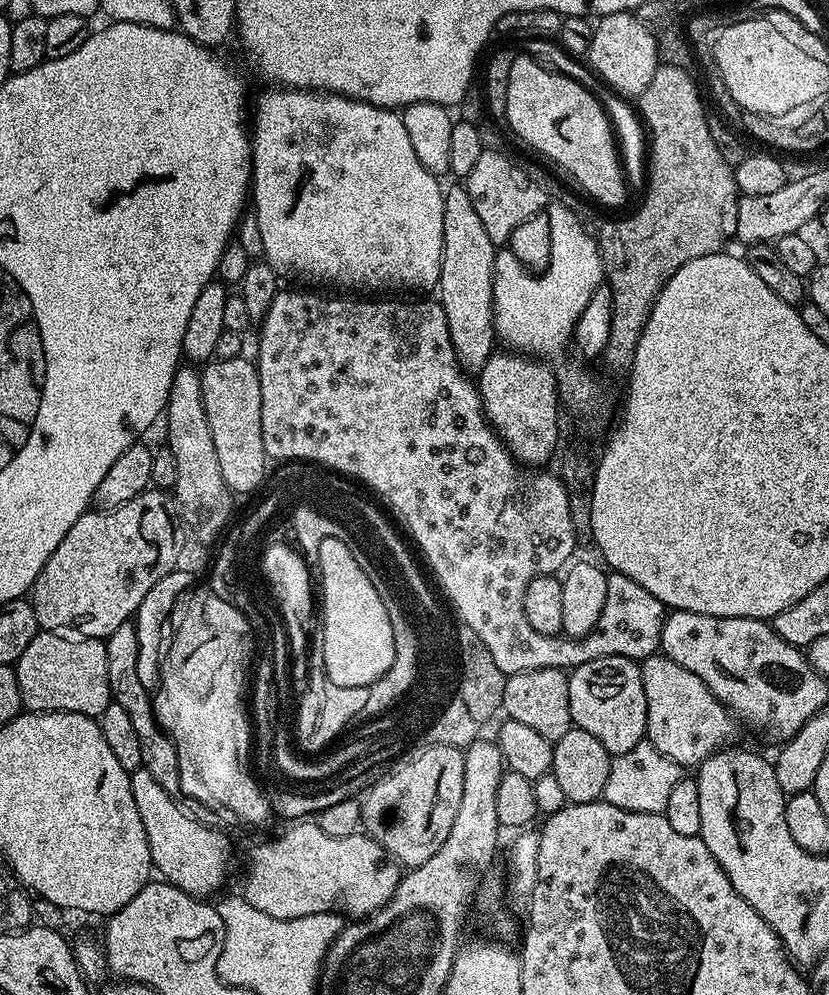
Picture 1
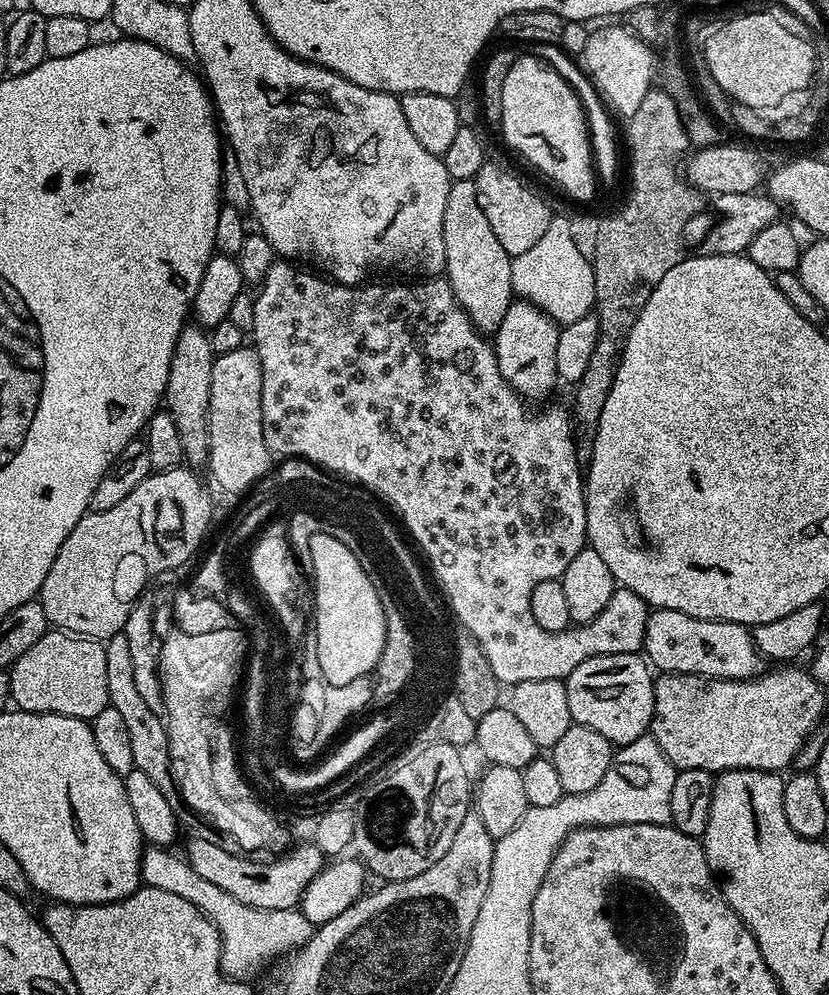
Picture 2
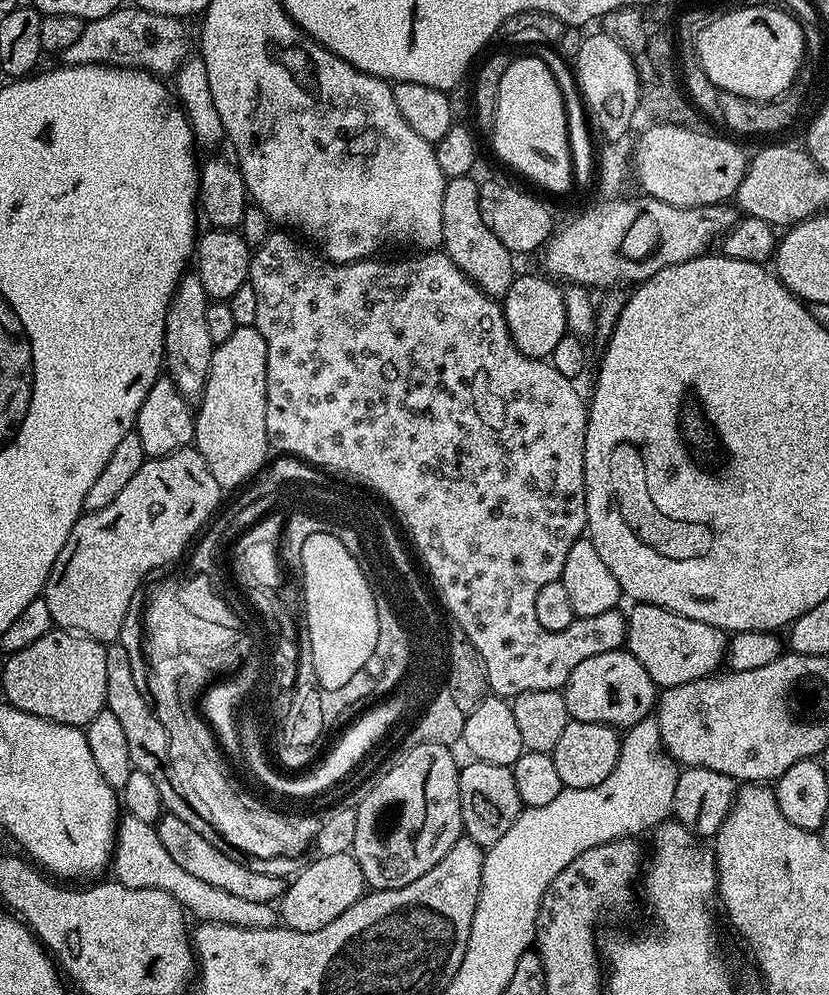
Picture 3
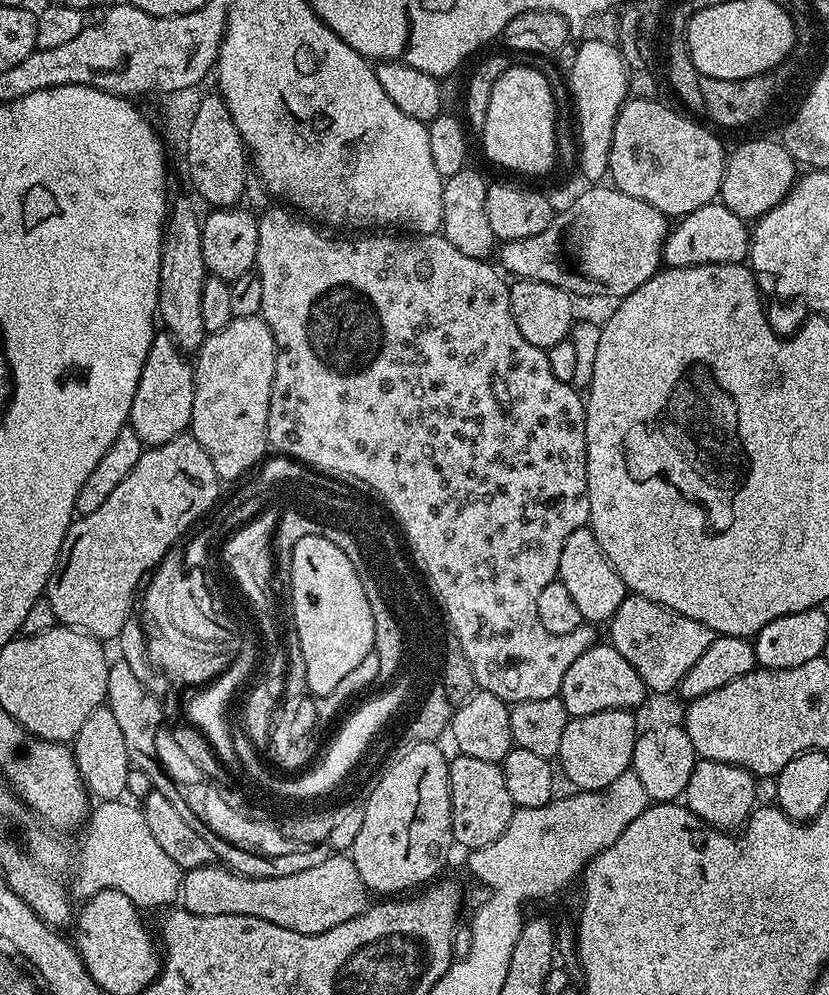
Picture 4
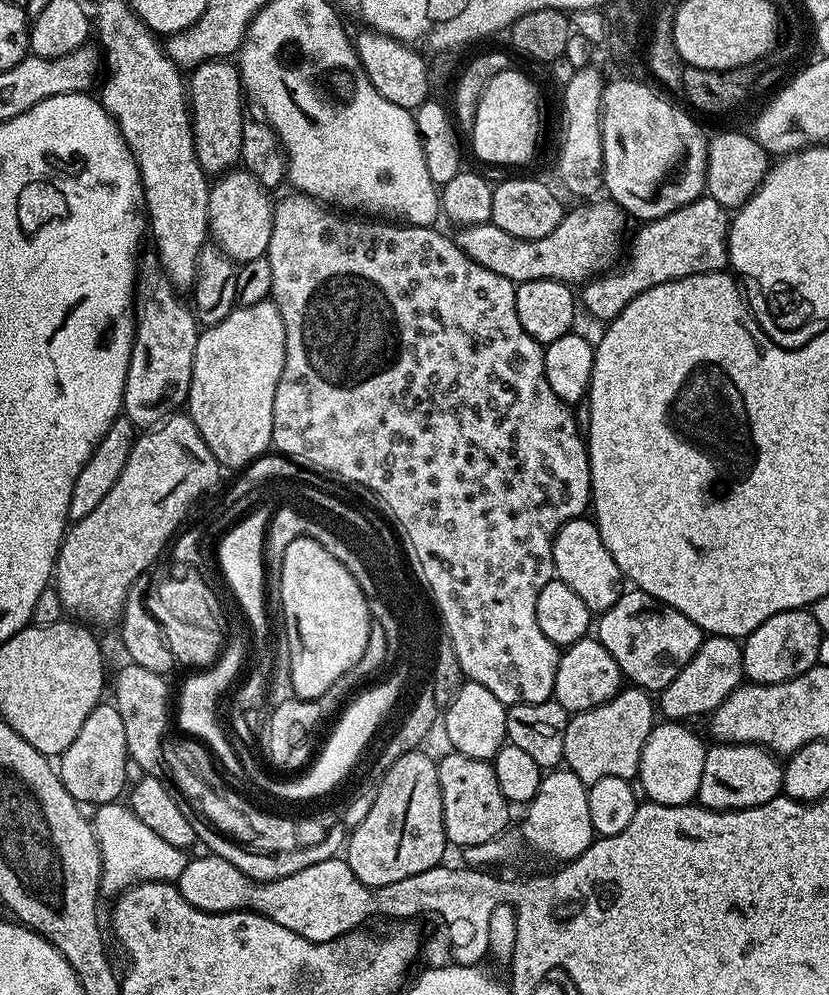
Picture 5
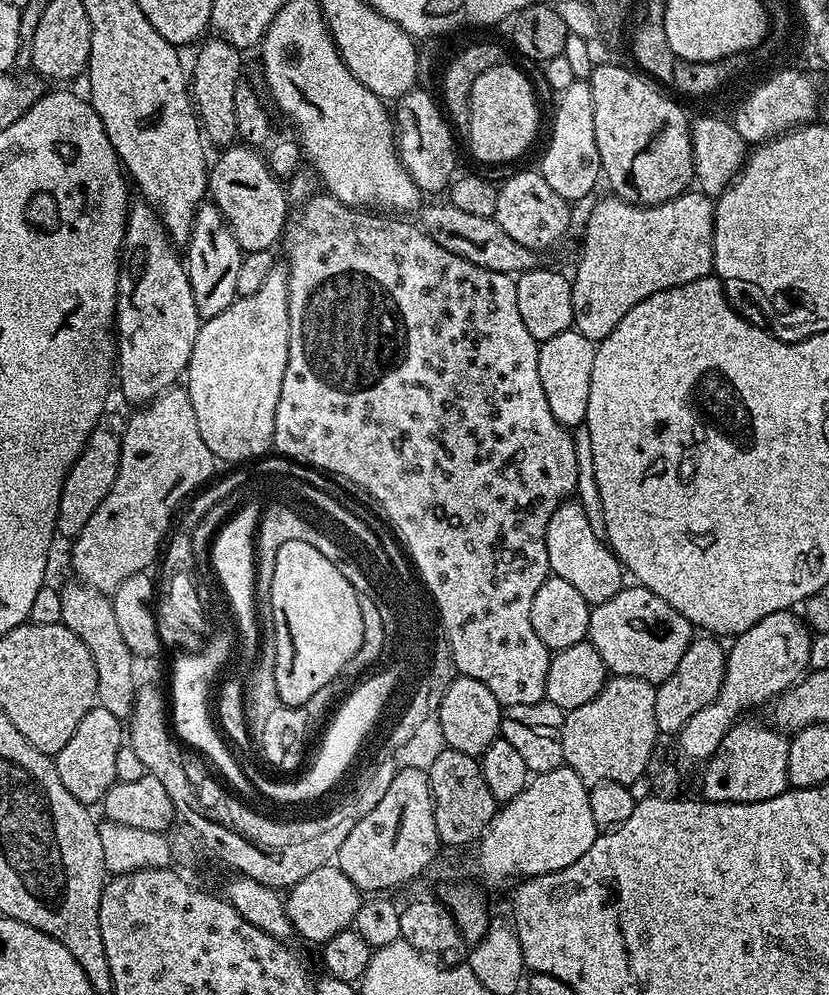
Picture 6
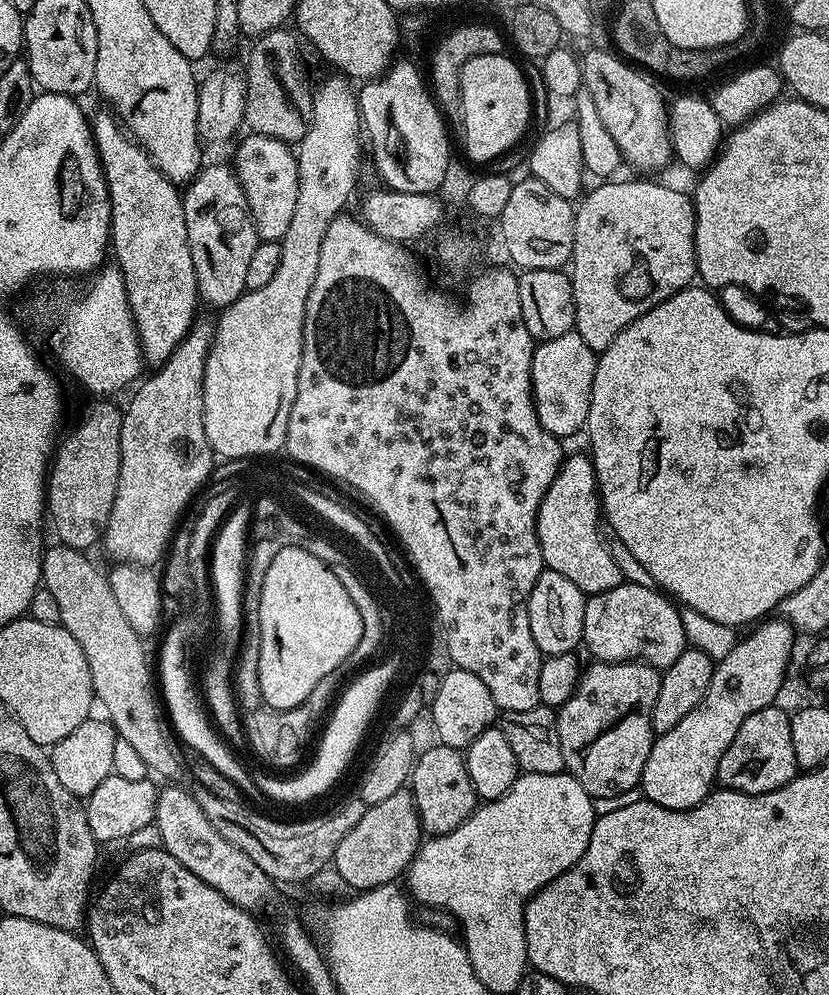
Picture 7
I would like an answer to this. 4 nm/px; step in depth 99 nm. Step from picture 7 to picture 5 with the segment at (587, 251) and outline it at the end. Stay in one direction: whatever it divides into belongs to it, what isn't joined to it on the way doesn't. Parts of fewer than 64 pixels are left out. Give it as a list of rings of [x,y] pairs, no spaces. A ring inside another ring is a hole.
[[[707,194],[700,196],[694,202],[690,202],[686,206],[682,206],[678,210],[674,210],[670,214],[666,214],[662,218],[658,218],[657,220],[647,221],[643,225],[644,228],[640,233],[637,234],[636,237],[631,237],[630,240],[630,248],[632,244],[632,257],[628,260],[628,265],[625,266],[621,272],[613,271],[611,274],[601,275],[599,278],[593,278],[587,283],[583,285],[582,291],[584,291],[584,300],[582,296],[582,304],[588,307],[588,312],[592,316],[597,316],[601,322],[607,322],[609,320],[613,320],[618,313],[621,312],[634,298],[638,298],[638,294],[642,294],[646,290],[650,290],[654,286],[658,286],[659,284],[665,284],[666,282],[670,282],[671,280],[677,280],[678,278],[686,278],[687,276],[693,276],[694,274],[698,274],[699,272],[722,272],[725,271],[729,267],[728,263],[728,226],[730,223],[730,212],[729,209],[722,207],[718,202],[714,202],[714,198]]]

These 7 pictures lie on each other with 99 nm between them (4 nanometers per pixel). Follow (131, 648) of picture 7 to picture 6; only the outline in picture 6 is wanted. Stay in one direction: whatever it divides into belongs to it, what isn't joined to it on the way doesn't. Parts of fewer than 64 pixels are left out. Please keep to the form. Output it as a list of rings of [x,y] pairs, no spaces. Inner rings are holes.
[[[77,580],[62,584],[60,597],[61,623],[86,643],[86,648],[90,650],[91,657],[95,660],[95,672],[98,674],[96,696],[99,707],[109,710],[110,714],[121,720],[127,719],[132,713],[138,687],[138,680],[134,678],[136,658],[123,641],[118,622],[115,621],[111,599],[105,593],[96,592]]]

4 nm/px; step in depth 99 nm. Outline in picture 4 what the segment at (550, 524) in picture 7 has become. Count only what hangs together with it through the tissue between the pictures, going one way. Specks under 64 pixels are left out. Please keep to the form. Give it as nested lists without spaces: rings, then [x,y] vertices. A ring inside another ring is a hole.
[[[591,527],[576,529],[566,538],[562,558],[558,562],[558,572],[562,586],[566,586],[566,590],[573,596],[578,614],[582,614],[585,622],[611,621],[618,606],[622,606],[626,595],[624,583],[606,554],[602,554],[602,546],[598,546],[598,538],[594,538]]]

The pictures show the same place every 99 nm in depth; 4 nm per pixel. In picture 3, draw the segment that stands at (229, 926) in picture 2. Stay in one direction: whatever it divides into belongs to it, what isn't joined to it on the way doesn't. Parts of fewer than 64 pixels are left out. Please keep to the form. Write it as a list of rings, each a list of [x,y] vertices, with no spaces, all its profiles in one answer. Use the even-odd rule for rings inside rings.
[[[123,815],[116,831],[116,847],[114,849],[115,879],[131,888],[153,888],[166,890],[184,907],[185,913],[191,914],[197,921],[209,924],[233,924],[239,928],[275,928],[278,924],[278,912],[272,904],[250,902],[237,898],[227,890],[218,890],[218,886],[209,886],[206,882],[198,882],[182,866],[170,858],[170,854],[162,847],[155,825],[141,822],[138,818]]]

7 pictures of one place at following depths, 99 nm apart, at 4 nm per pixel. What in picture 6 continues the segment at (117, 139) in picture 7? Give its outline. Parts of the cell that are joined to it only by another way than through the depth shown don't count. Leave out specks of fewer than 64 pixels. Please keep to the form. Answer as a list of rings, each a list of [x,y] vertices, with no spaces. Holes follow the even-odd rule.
[[[147,202],[133,203],[128,209],[128,225],[124,231],[124,244],[120,248],[120,277],[116,291],[116,343],[118,345],[118,388],[132,406],[152,403],[157,396],[167,392],[176,380],[188,371],[194,338],[198,338],[200,315],[194,306],[190,290],[188,269],[173,244],[156,209]]]

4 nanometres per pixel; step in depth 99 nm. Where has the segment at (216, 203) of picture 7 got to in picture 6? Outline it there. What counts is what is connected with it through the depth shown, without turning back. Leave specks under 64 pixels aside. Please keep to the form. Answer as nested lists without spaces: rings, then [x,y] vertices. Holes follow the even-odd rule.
[[[201,204],[192,223],[192,236],[186,245],[186,267],[190,290],[194,294],[194,306],[201,321],[214,318],[236,301],[238,290],[238,270],[242,266],[243,250],[238,246],[230,226],[215,204]]]

